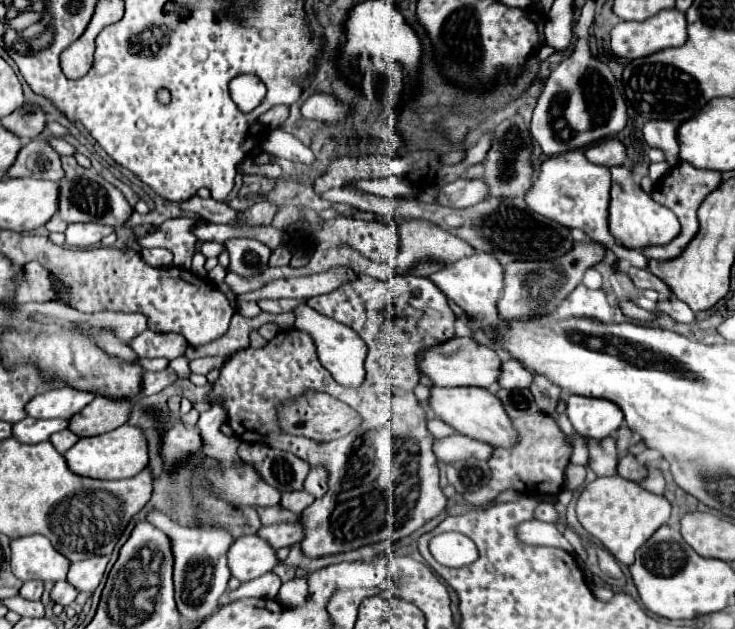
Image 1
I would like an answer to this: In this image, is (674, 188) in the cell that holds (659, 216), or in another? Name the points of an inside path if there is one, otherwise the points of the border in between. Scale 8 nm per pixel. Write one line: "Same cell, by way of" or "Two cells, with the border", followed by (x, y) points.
Two cells, with the border (641, 251), (652, 245), (669, 245), (669, 242), (672, 242), (677, 237), (677, 234), (680, 234), (681, 225), (679, 219), (664, 203)

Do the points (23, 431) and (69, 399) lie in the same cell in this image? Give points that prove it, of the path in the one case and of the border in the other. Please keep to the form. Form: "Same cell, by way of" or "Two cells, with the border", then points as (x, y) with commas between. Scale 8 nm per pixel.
Two cells, with the border (26, 417), (36, 419), (68, 419)

